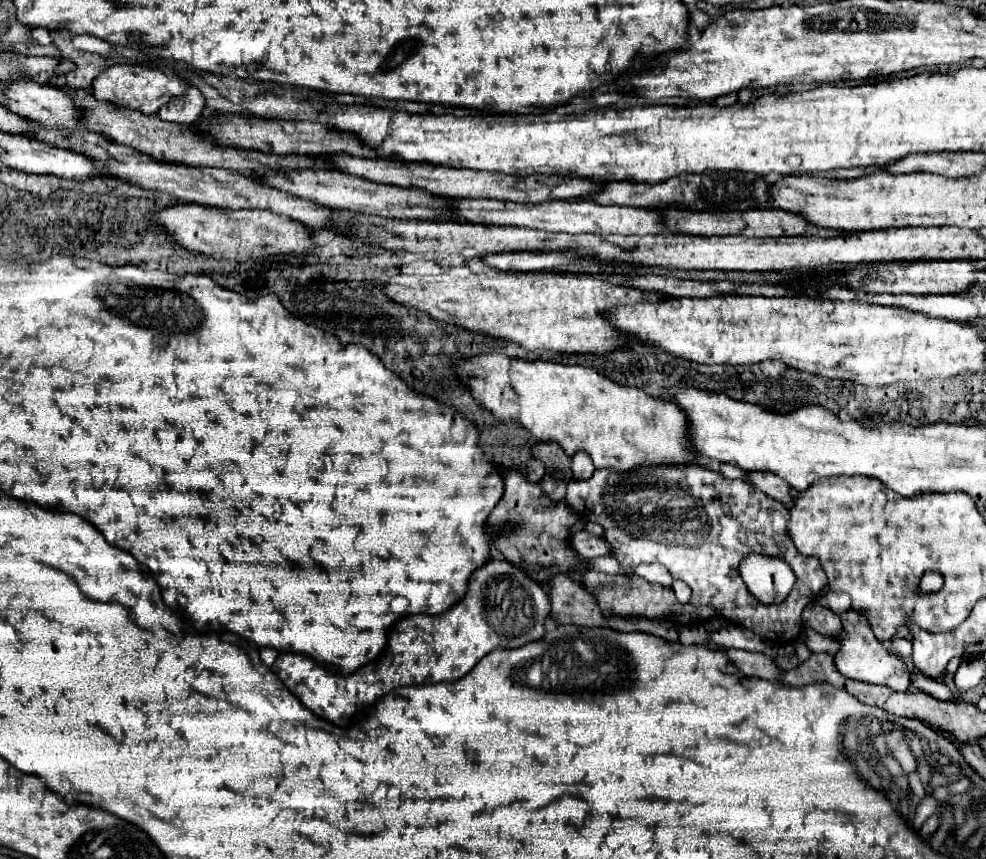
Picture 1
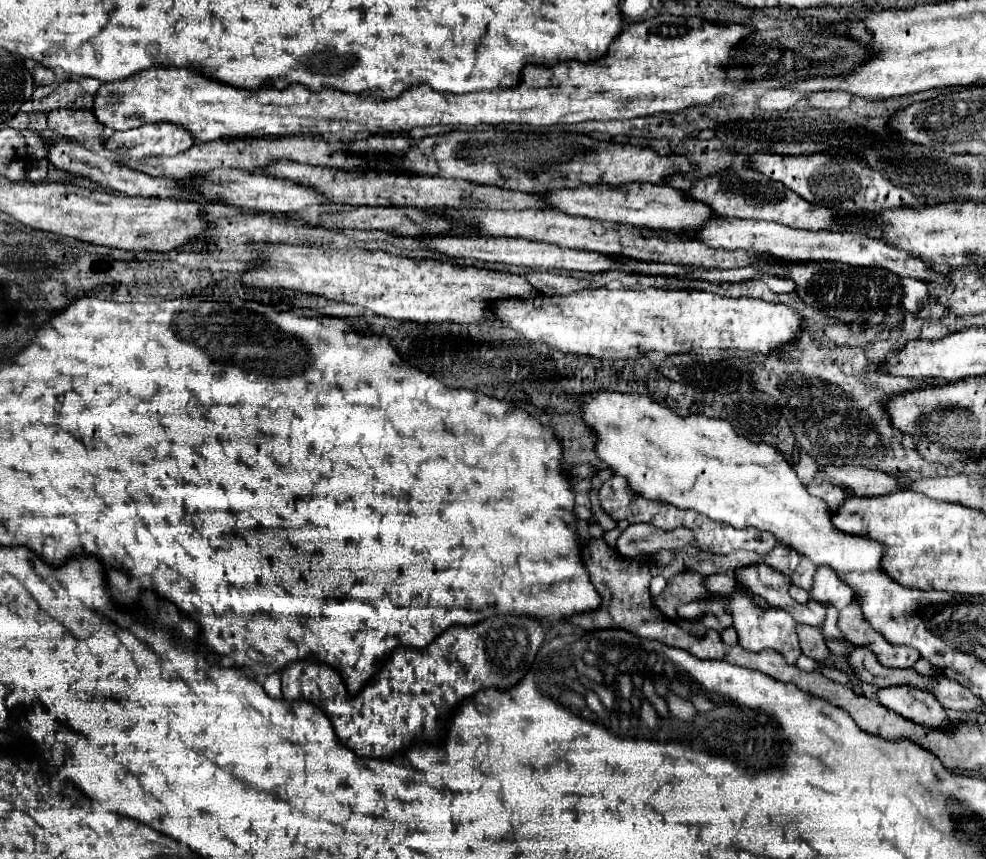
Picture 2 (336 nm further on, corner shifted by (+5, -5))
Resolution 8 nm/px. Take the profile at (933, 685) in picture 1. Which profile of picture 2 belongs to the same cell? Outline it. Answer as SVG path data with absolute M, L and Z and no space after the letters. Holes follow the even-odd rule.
M797 625L797 635L799 635L799 643L801 643L801 651L803 655L821 661L823 657L827 657L829 649L825 647L823 635L817 627L809 627L809 625Z

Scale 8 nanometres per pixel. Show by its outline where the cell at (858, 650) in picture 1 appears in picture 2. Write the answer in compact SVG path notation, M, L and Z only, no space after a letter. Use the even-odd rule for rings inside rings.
M893 685L877 689L877 699L891 711L927 725L927 727L947 727L949 717L945 709L935 701L931 693L911 689L907 685Z

